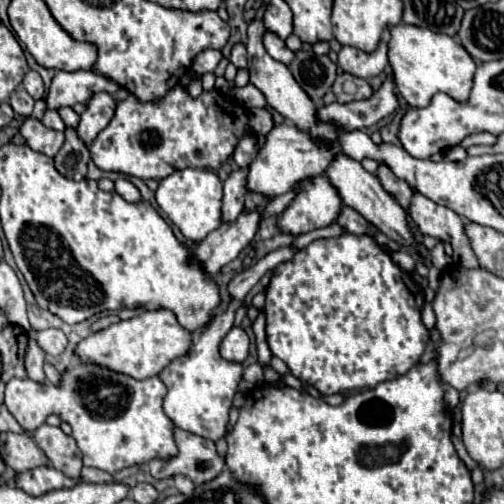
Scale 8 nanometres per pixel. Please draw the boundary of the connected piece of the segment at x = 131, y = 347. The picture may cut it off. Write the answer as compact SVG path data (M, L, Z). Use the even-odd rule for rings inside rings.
M155 309L145 311L133 319L119 321L103 331L85 337L77 345L77 355L81 357L81 361L95 361L111 371L119 371L135 379L147 379L157 375L173 359L183 357L189 349L191 349L191 331L181 327L169 309ZM161 319L169 319L169 323L163 325Z

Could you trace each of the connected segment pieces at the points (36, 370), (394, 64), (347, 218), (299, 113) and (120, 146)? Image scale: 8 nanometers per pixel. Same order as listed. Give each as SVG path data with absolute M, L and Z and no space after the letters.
M29 337L29 345L27 345L27 353L25 353L25 369L27 369L27 377L33 379L33 381L43 383L43 381L45 381L43 363L45 363L45 351L37 345L37 341L33 341L33 339Z
M389 25L389 67L393 73L393 81L401 97L411 107L425 107L435 93L447 93L453 99L467 99L473 87L475 63L459 43L443 33L435 33L431 29L423 29L417 25Z
M345 207L345 209L343 209L343 213L341 213L341 217L337 219L337 223L339 223L341 227L345 227L347 233L355 233L355 235L367 233L367 235L373 237L375 231L377 231L375 225L367 223L367 221L365 221L355 209L351 209L351 207Z
M253 19L249 23L249 39L247 39L247 69L251 75L251 83L263 91L263 95L267 97L267 105L271 105L275 111L279 111L285 119L293 121L297 129L307 131L311 137L315 139L335 139L341 131L335 131L335 127L315 127L315 103L311 103L311 99L307 99L307 95L303 95L303 89L295 83L291 71L287 69L287 65L275 61L263 47L261 43L261 35L265 31L265 25L261 19Z
M177 83L161 99L157 97L147 103L129 93L117 103L113 119L89 151L93 163L103 171L119 171L139 179L159 181L179 167L217 171L233 155L243 135L255 133L249 125L249 115L241 105L229 103L229 99L215 89L191 97L189 91Z

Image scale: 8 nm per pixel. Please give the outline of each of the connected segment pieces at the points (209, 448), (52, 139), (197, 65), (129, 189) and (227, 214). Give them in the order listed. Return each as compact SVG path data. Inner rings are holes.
M175 429L175 443L179 453L171 459L153 459L147 463L149 473L155 479L167 479L173 475L185 475L197 485L215 479L221 473L225 459L217 455L215 443L209 439L187 435L183 429Z
M27 117L21 123L19 133L27 139L27 145L33 151L39 151L39 153L43 153L47 157L55 157L57 151L59 151L59 147L65 141L65 137L59 135L59 131L45 127L39 119L33 119L33 117Z
M205 49L201 53L197 53L197 57L193 59L193 65L191 69L199 75L205 75L209 71L213 71L217 67L217 63L221 61L221 51L215 51L215 49Z
M117 179L117 181L115 181L115 191L117 191L125 201L129 201L129 203L141 201L139 189L137 189L131 181L127 181L127 179Z
M247 167L237 169L223 183L223 207L221 207L223 223L235 221L239 217L239 213L243 211L243 201L245 201L245 193L247 193L247 191L243 191L243 175L247 175Z

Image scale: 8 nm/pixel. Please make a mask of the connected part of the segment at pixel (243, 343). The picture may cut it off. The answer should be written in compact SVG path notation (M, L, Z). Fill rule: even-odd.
M231 327L231 331L223 337L219 349L223 359L243 363L249 353L249 337L241 327Z

